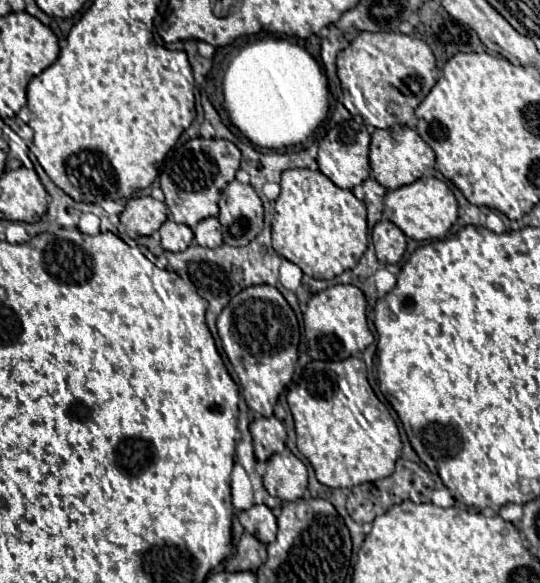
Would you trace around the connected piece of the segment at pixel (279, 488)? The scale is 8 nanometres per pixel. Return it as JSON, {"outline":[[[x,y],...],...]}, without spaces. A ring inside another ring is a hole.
{"outline":[[[275,453],[267,459],[263,485],[273,497],[295,501],[307,489],[307,467],[293,453]]]}

